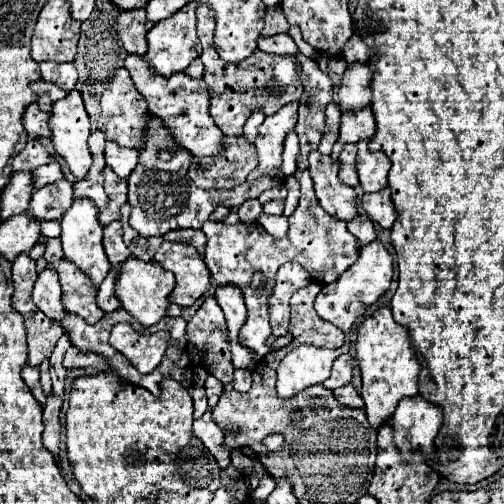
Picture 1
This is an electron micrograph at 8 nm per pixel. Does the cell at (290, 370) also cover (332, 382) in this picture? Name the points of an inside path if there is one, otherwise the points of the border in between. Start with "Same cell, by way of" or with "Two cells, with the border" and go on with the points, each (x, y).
Two cells, with the border (322, 384), (326, 379), (328, 379), (328, 377), (330, 377), (334, 361), (340, 355), (352, 351)

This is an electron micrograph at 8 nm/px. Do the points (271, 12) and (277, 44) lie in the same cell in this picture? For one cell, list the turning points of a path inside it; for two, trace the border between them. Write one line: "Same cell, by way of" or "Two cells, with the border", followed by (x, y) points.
Two cells, with the border (261, 36), (269, 37), (273, 34), (282, 34), (288, 32)

